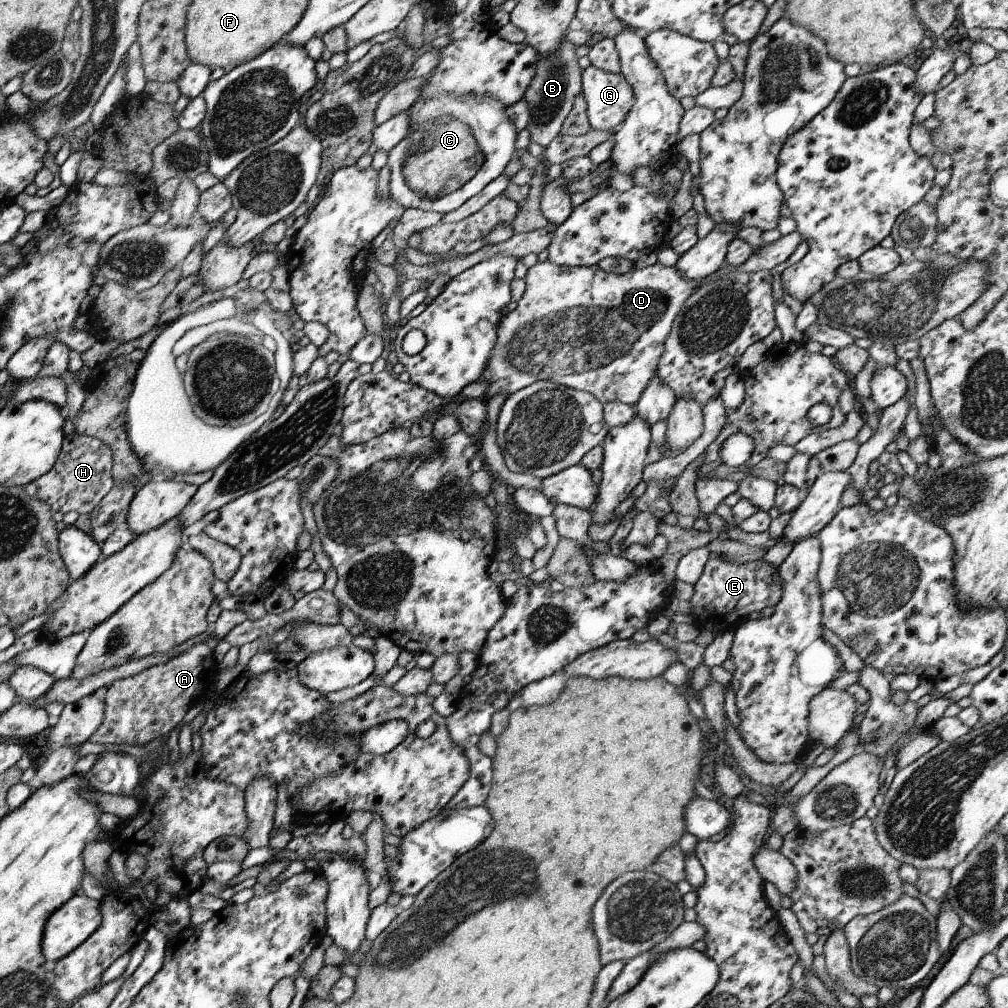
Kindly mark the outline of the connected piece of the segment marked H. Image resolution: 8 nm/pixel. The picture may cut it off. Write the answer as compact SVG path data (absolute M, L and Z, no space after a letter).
M75 432L67 434L65 435L64 444L61 446L61 454L53 468L34 482L37 488L36 497L42 502L48 503L53 512L58 511L65 514L70 510L76 510L78 514L91 513L114 485L112 467L113 454L108 445L90 435L79 435Z

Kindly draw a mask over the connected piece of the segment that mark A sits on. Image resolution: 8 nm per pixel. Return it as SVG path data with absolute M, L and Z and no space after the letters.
M202 642L186 649L163 665L156 665L108 686L105 720L89 741L94 744L129 744L144 746L171 732L186 716L190 706L208 698L208 688L215 682L214 652Z

